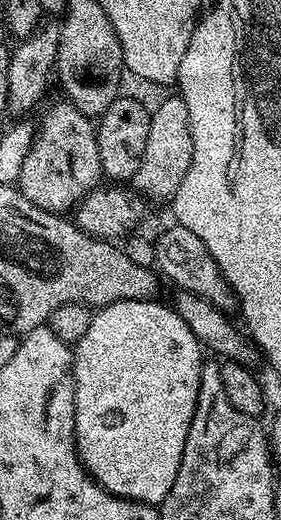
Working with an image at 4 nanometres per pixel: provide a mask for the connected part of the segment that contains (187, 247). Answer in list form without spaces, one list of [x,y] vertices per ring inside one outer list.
[[[175,223],[172,226],[172,229],[165,230],[160,237],[154,238],[154,268],[166,280],[168,277],[175,284],[176,290],[189,291],[205,299],[213,308],[221,309],[228,315],[234,314],[238,310],[239,300],[231,290],[230,283],[223,277],[219,262],[213,259],[213,255],[209,255],[209,247],[205,247],[205,243],[201,243],[201,239],[197,239],[197,235],[193,235],[193,231],[189,231],[184,225]]]

